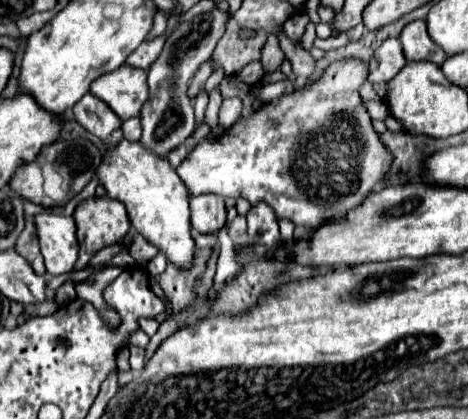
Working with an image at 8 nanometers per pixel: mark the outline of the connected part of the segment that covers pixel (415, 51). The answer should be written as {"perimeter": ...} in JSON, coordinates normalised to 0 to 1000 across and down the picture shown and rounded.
{"perimeter":[[[885,48],[863,62],[855,81],[855,100],[863,115],[868,143],[927,143],[932,153],[944,153],[953,143],[953,129],[927,105],[910,76],[906,48]]]}

